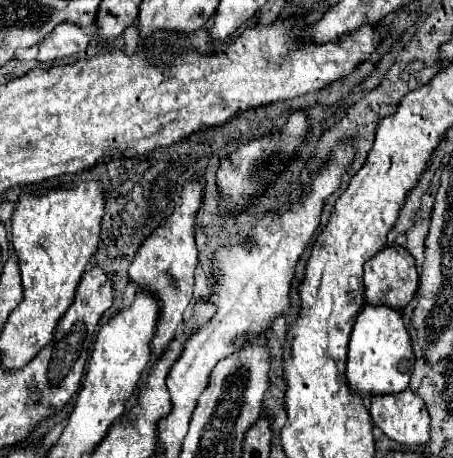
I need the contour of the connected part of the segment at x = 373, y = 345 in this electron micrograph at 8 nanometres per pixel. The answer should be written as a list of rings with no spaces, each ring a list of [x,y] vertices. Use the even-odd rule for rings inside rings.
[[[367,304],[357,316],[349,340],[347,384],[351,392],[369,398],[403,392],[413,374],[413,364],[415,364],[415,354],[401,312],[391,312],[391,308],[383,306],[371,308],[371,304]]]

